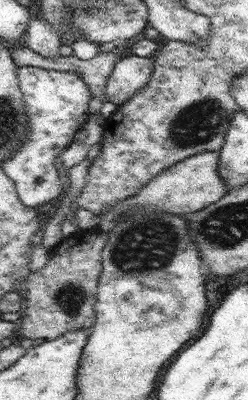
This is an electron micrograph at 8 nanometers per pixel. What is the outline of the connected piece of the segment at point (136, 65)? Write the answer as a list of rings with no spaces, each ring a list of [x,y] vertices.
[[[134,54],[120,58],[107,81],[105,97],[116,106],[129,101],[153,74],[153,58]]]

